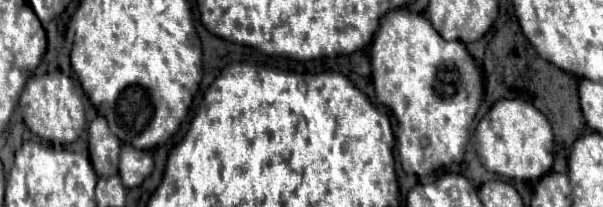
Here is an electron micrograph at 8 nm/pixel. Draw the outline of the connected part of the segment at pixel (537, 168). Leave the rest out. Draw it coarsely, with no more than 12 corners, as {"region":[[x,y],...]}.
{"region":[[501,99],[479,121],[487,171],[537,181],[553,131],[531,103]]}

